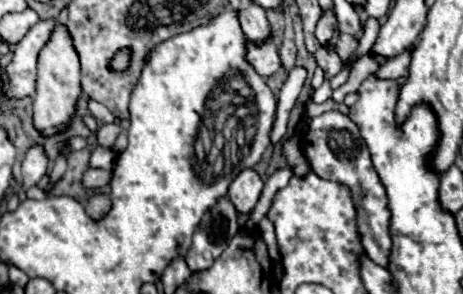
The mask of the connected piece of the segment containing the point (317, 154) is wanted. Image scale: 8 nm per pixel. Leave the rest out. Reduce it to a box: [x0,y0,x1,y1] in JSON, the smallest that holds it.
[304,108,392,268]

